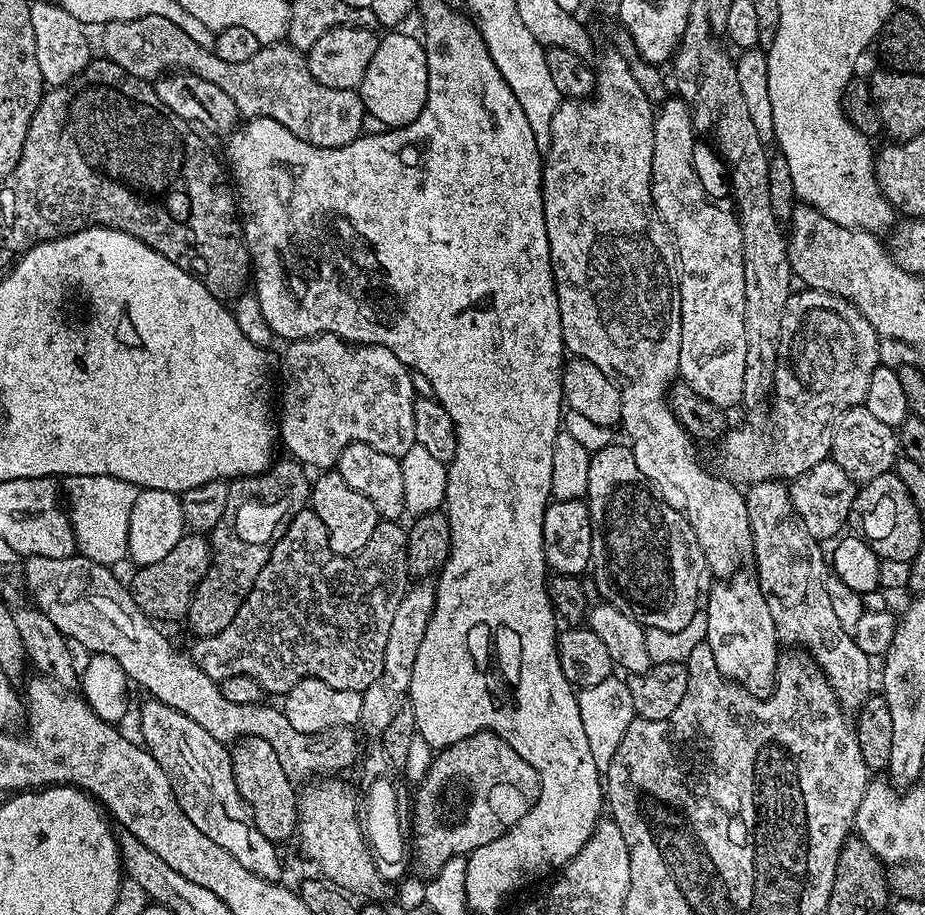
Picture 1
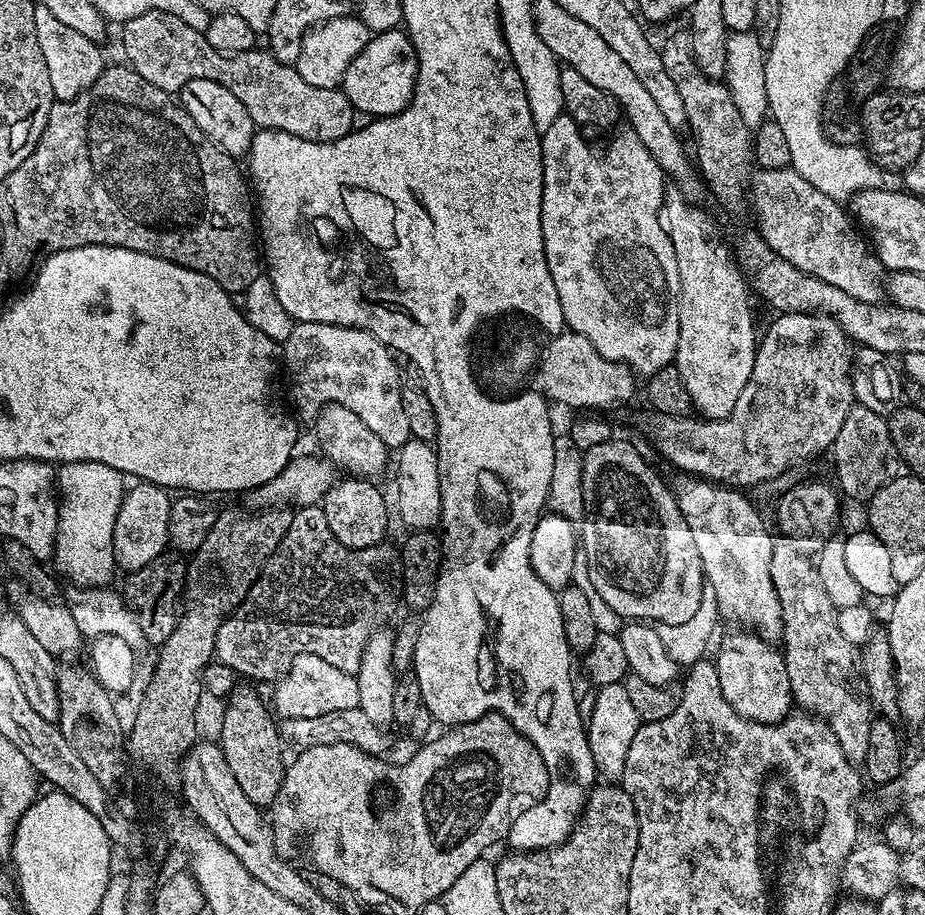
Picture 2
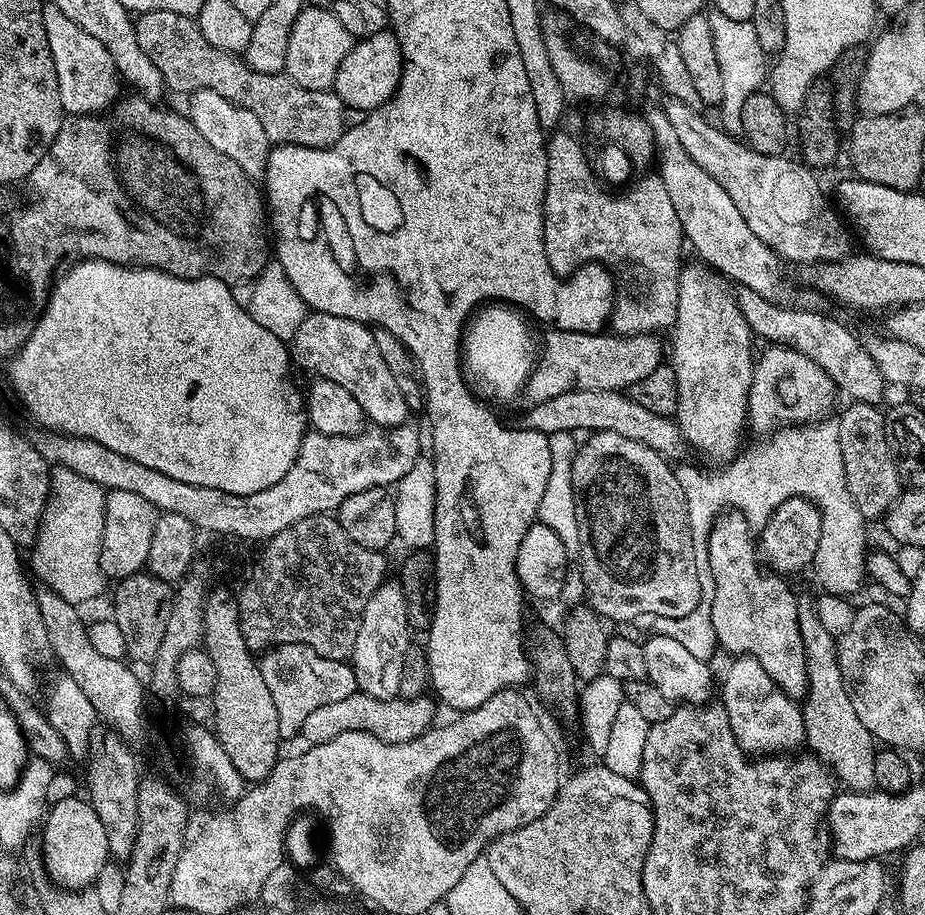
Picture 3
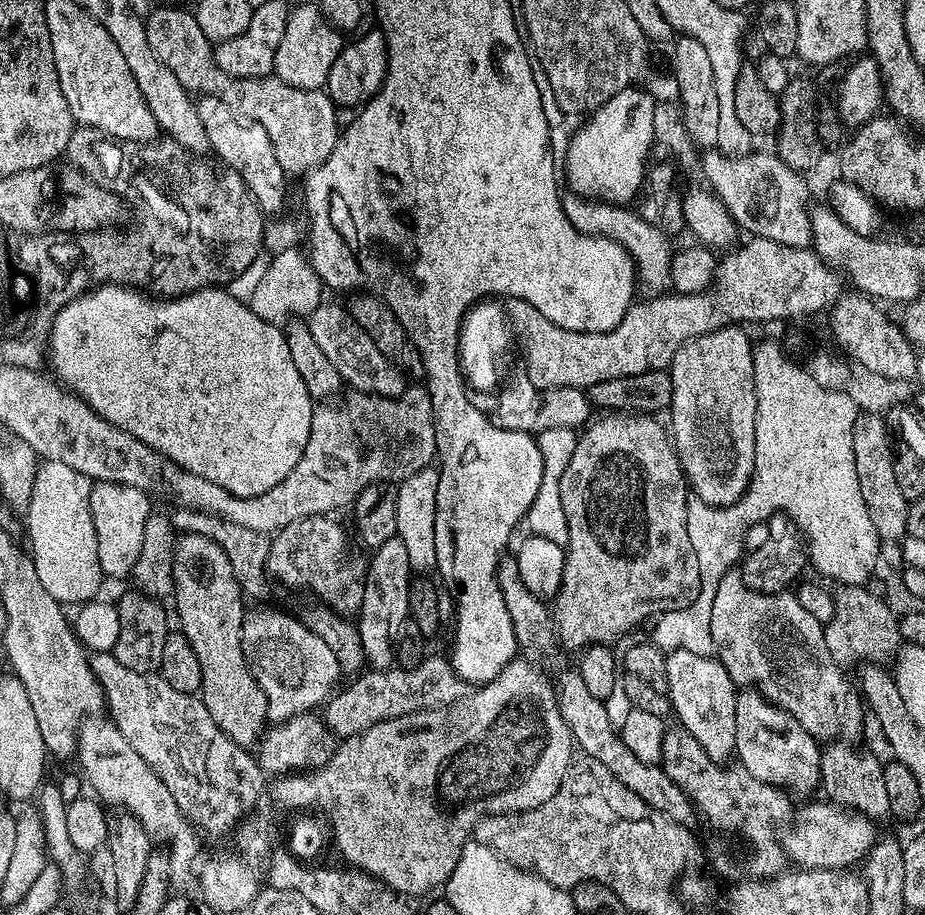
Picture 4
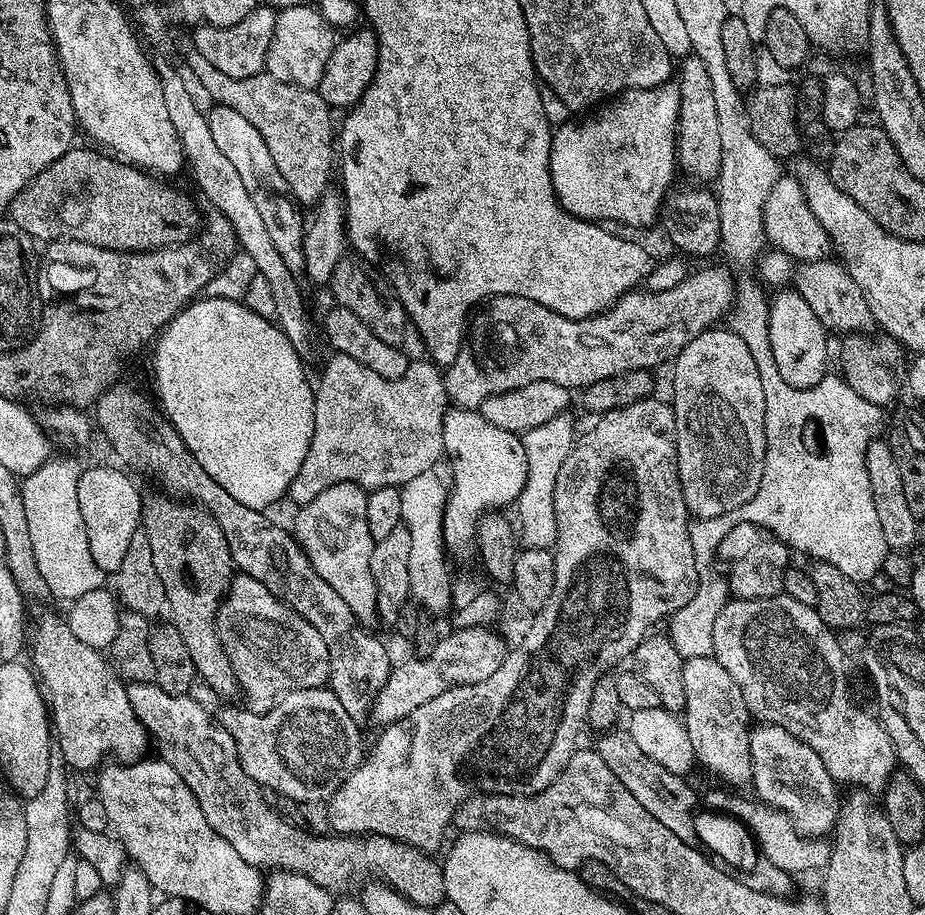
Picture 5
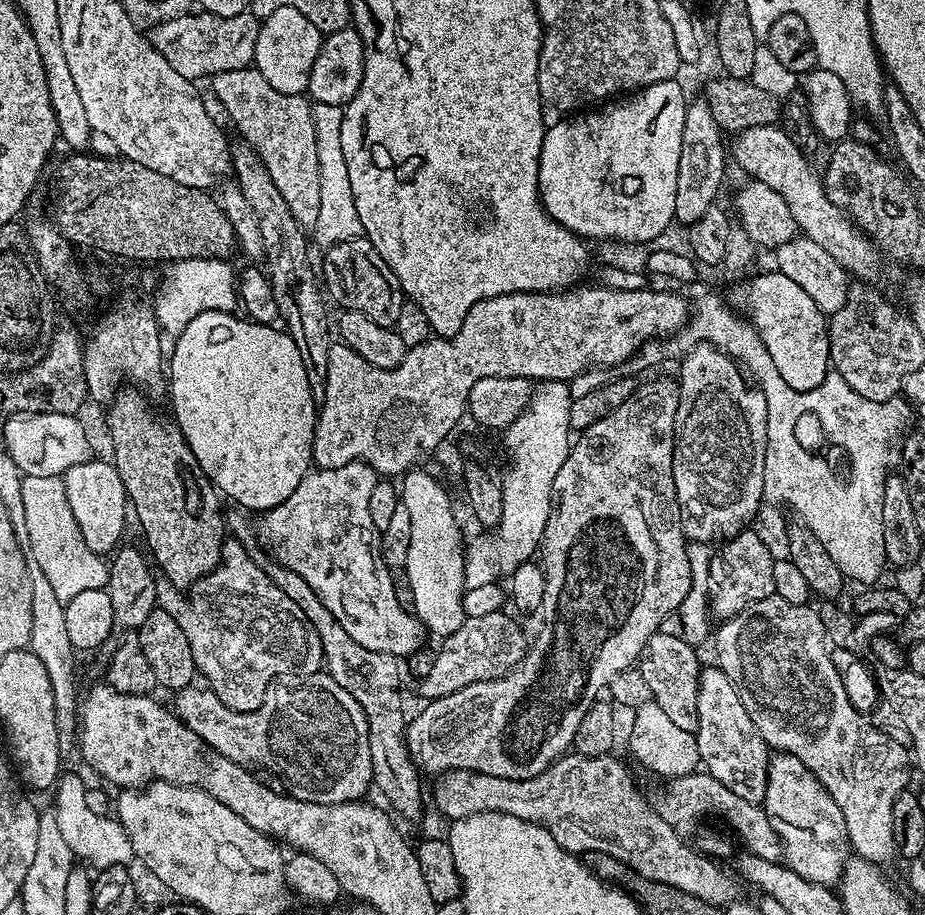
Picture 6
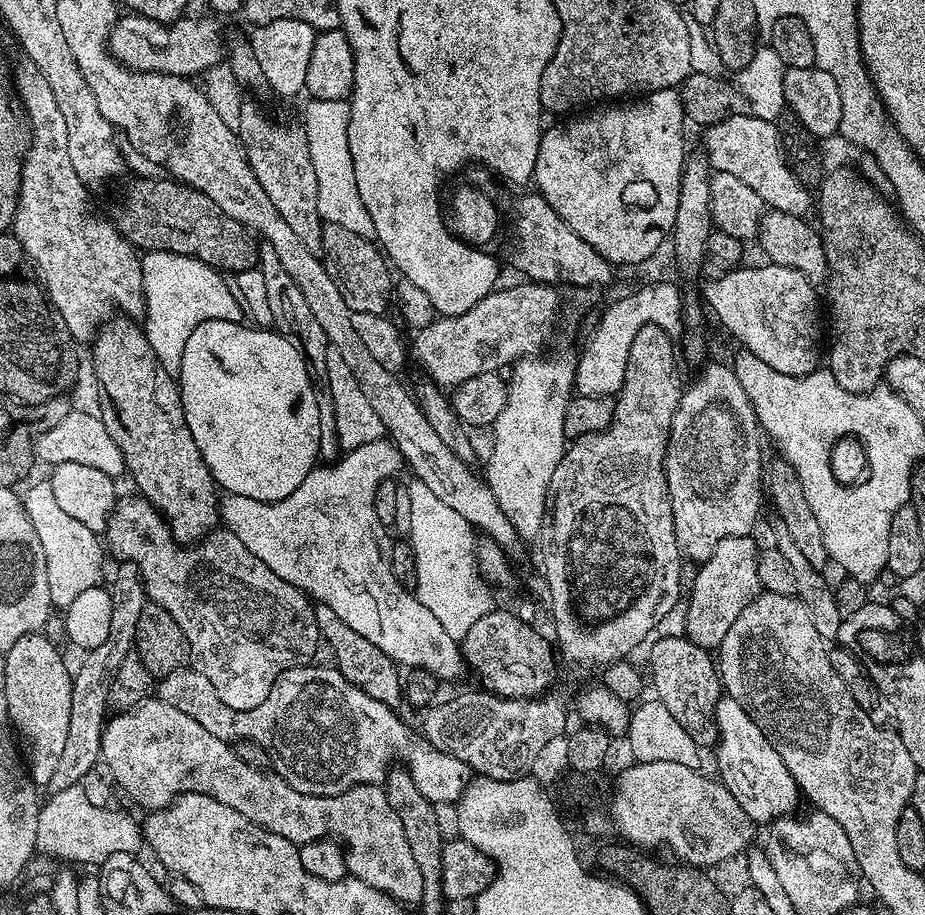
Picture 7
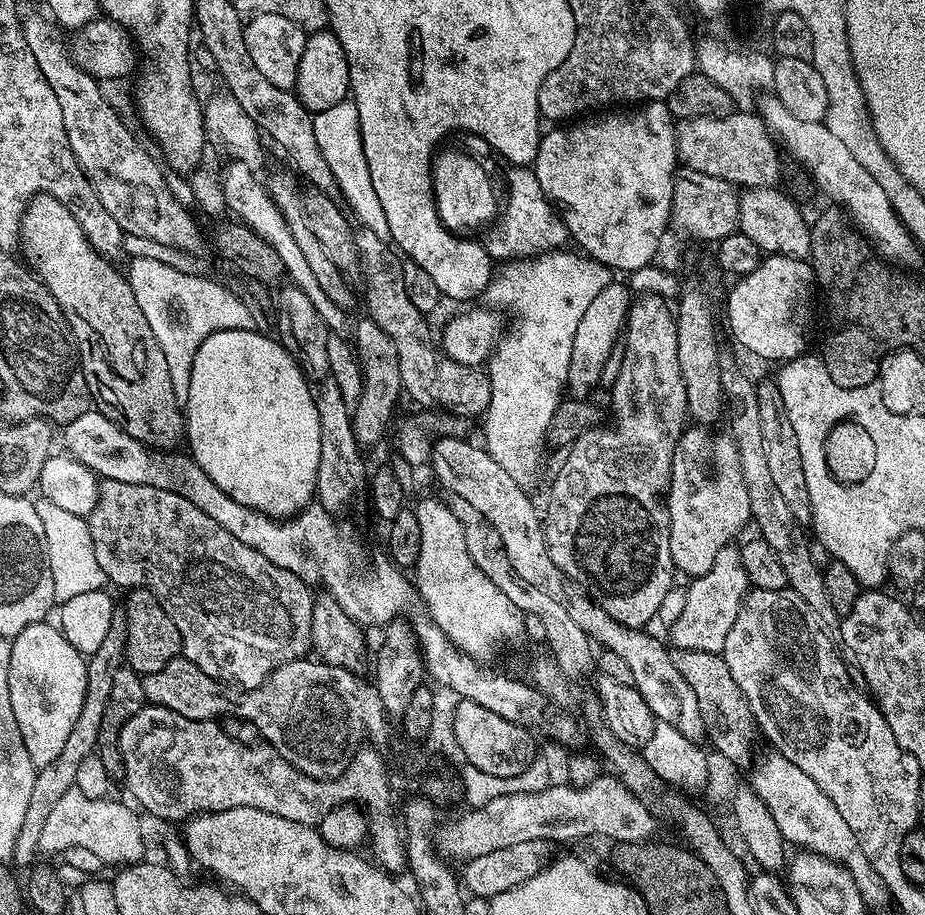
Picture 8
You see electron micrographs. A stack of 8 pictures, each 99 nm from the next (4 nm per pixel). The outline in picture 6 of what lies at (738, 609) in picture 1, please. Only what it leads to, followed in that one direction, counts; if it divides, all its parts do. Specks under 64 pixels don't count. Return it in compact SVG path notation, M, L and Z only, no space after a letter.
M776 752L769 759L762 807L784 848L783 863L812 883L839 885L844 866L850 859L846 818L842 818L838 802L830 798L822 782L818 782L818 778L814 778L794 754Z

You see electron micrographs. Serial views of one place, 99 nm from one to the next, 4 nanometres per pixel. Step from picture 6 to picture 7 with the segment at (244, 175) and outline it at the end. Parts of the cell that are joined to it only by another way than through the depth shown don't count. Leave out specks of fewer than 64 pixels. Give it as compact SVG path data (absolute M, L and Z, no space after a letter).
M265 242L260 244L258 267L266 278L266 299L270 302L270 314L275 331L292 341L294 347L299 350L302 358L308 364L308 373L312 389L316 392L318 418L320 419L319 459L324 462L335 461L338 456L338 445L334 426L334 398L330 398L330 378L326 378L326 350L330 346L326 338L326 330L322 330L318 318L314 318L314 313L310 311L302 290L298 290L298 282L294 282L294 278L290 278L290 274L286 274L285 267L278 260L278 254L274 252L274 246Z

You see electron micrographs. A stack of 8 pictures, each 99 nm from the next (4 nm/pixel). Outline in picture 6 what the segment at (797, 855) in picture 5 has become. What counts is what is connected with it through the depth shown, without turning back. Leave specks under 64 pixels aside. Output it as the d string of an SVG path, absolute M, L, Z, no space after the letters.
M697 770L685 776L671 777L665 784L668 785L665 786L664 793L660 796L660 805L658 804L660 817L679 836L690 838L696 851L713 858L733 855L731 838L723 836L712 825L721 824L736 835L737 842L741 844L739 847L743 851L774 861L779 861L783 857L784 848L780 844L774 826L770 826L770 818L766 818L763 807L738 798L738 794L722 786L718 778L714 778L703 770Z

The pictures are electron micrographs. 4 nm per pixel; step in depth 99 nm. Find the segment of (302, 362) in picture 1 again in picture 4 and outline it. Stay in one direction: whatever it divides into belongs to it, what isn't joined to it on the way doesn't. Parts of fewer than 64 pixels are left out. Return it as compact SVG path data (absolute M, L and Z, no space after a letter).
M322 302L306 318L306 323L310 334L314 334L314 342L318 342L322 354L334 362L334 370L338 370L341 381L345 385L351 386L358 392L371 392L374 396L398 397L404 393L406 387L406 376L395 364L391 364L374 346L374 338L354 322L352 313L348 311L343 303L328 304Z

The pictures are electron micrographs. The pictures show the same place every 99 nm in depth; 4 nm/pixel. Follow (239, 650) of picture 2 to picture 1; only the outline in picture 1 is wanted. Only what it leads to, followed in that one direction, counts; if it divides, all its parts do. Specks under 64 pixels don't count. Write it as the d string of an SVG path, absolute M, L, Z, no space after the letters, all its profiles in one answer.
M311 507L303 508L290 522L286 534L282 534L282 538L274 546L266 566L262 566L262 574L258 574L258 578L250 590L246 602L242 602L238 614L234 614L234 622L230 622L230 626L226 626L226 630L222 630L218 634L199 637L195 641L197 644L193 646L192 652L190 651L191 659L195 660L198 667L211 680L219 682L234 674L246 674L257 680L265 693L280 692L279 694L286 694L296 685L298 678L313 676L322 682L326 682L326 686L334 686L334 690L354 690L363 694L376 681L378 674L382 674L382 654L386 654L386 634L390 634L390 622L394 622L396 602L399 597L407 594L410 587L408 563L406 562L408 533L405 525L402 525L403 523L395 520L381 519L380 525L376 527L370 538L370 542L366 542L366 546L358 555L333 556L328 545L328 535L322 526L322 518L318 518L318 514L313 512Z

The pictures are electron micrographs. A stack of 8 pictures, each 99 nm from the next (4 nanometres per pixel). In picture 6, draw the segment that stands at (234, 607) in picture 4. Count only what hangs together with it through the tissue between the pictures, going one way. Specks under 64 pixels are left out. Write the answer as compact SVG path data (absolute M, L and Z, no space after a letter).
M135 387L127 388L116 393L115 400L107 409L108 436L112 439L110 460L115 464L118 474L122 474L122 486L126 486L128 502L134 509L135 519L136 516L140 519L140 528L144 531L145 542L148 543L147 551L155 567L164 571L161 572L163 579L168 580L175 588L187 590L194 582L216 569L216 564L220 561L226 539L226 516L223 511L220 513L222 496L194 458L186 438L175 423L168 421L167 424L162 420L151 408L153 405L143 391Z

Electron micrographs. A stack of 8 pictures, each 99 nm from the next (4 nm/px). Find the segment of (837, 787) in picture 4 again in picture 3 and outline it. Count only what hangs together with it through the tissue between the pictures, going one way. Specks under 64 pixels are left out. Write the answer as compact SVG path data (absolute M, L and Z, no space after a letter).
M806 602L798 610L798 630L802 634L802 646L806 650L808 667L808 695L803 697L804 739L811 755L832 769L833 776L847 791L871 792L876 788L874 758L878 751L877 741L862 726L857 711L843 686L842 671L836 653L837 637L830 634L818 619L815 607Z

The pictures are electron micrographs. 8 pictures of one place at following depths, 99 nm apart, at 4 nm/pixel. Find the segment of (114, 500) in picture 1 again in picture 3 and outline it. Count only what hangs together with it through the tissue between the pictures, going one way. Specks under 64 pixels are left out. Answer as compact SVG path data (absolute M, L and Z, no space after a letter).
M56 468L48 491L48 505L42 514L40 535L31 545L30 568L40 575L43 585L73 602L92 600L106 583L100 559L104 498L106 489L98 482L82 478L69 468Z

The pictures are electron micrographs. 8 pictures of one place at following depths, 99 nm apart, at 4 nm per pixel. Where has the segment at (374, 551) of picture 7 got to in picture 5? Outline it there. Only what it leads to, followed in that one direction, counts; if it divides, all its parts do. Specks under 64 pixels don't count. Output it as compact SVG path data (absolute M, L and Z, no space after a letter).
M335 484L322 490L322 494L318 494L318 498L301 504L295 509L296 528L294 527L296 541L299 542L300 549L306 554L310 566L314 566L317 574L326 578L326 582L330 582L330 586L334 586L334 591L342 598L342 602L346 602L346 606L350 606L356 619L361 622L377 619L376 588L368 561L371 558L374 541L370 534L370 526L366 526L367 501L368 492L358 487L357 484Z

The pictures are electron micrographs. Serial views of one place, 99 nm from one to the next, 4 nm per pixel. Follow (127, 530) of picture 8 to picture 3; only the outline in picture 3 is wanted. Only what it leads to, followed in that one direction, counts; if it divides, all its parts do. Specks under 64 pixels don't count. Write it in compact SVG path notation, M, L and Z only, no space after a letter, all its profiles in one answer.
M280 644L263 653L262 679L274 698L274 707L278 710L278 730L284 738L295 737L302 722L306 722L306 717L313 710L330 706L330 702L342 702L342 698L350 698L350 694L358 690L351 663L326 658L305 644Z

